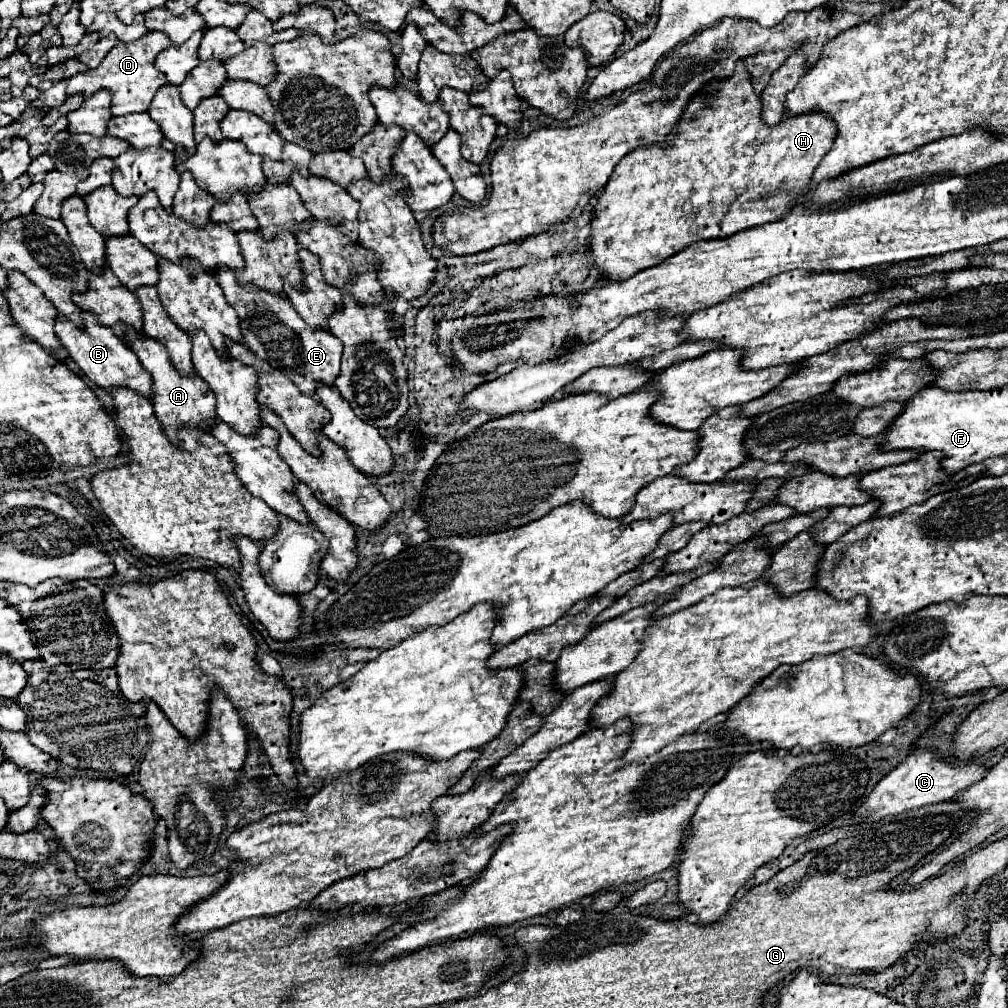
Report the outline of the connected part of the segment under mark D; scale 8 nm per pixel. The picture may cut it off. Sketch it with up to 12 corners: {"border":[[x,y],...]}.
{"border":[[169,37],[117,43],[99,67],[67,79],[67,95],[113,95],[111,113],[147,111],[165,75]]}

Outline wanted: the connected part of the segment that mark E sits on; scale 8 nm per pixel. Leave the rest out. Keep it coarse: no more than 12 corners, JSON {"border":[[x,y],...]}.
{"border":[[215,277],[243,343],[305,395],[333,385],[343,343],[287,297]]}

